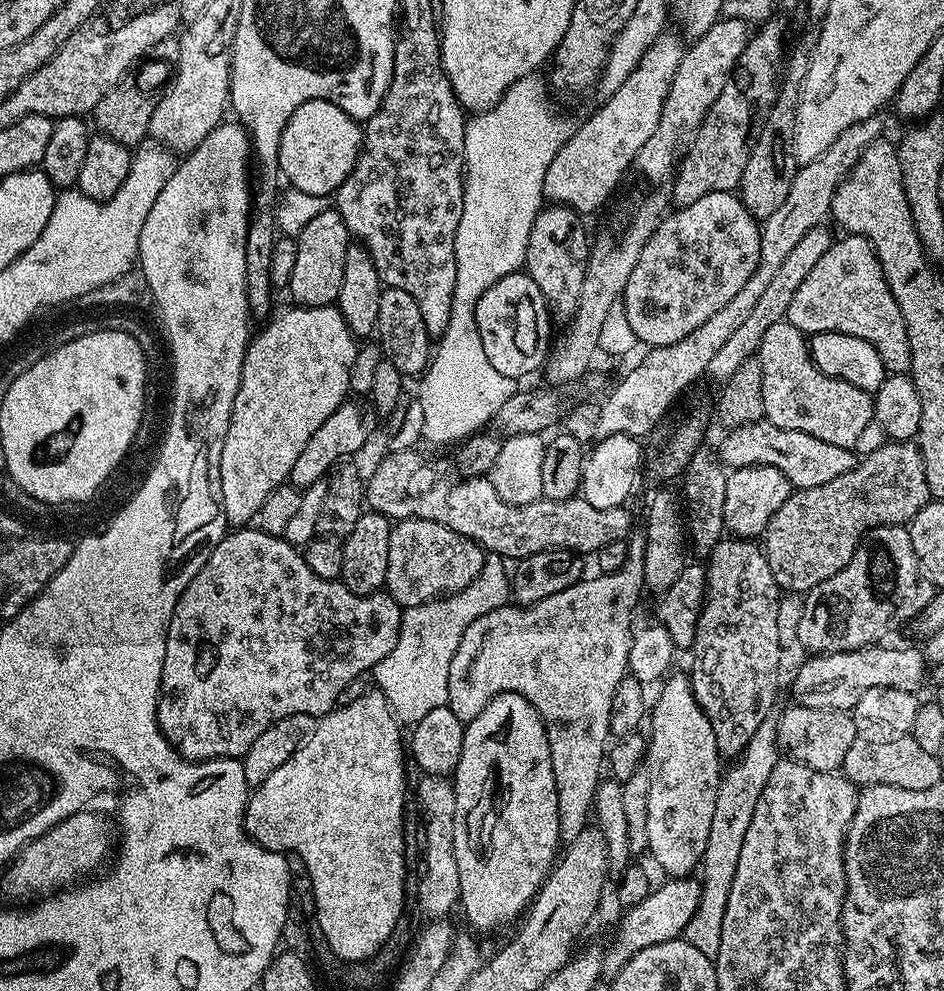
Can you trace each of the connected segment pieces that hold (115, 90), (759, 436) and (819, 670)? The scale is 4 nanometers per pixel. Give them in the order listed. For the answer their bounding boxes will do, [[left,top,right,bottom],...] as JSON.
[[94,59,170,150],[720,418,858,490],[792,644,928,711]]

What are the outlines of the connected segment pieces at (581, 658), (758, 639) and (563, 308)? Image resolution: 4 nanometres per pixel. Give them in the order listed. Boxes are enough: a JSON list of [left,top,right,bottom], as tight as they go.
[[448,531,646,842],[690,538,782,758],[524,206,590,326]]

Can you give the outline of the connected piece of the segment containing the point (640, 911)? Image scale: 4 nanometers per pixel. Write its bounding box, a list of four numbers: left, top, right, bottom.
[604,878,700,974]

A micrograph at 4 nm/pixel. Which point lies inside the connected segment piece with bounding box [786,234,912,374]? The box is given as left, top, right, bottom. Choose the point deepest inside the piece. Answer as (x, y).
(846, 293)

